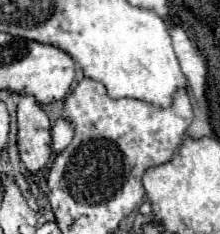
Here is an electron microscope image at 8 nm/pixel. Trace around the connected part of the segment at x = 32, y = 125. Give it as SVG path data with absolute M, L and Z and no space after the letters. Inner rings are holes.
M23 95L17 105L19 153L29 171L41 171L51 157L51 123L33 95Z

